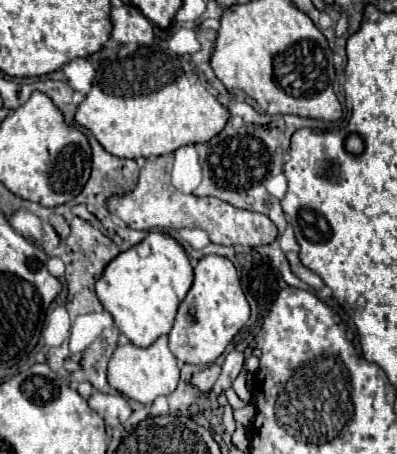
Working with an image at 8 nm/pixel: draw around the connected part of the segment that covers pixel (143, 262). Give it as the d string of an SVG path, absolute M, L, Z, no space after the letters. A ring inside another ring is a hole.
M150 233L136 247L120 253L96 283L96 295L102 307L114 317L114 325L136 347L150 347L160 335L170 333L176 309L192 285L192 267L188 255L176 239L162 233Z

